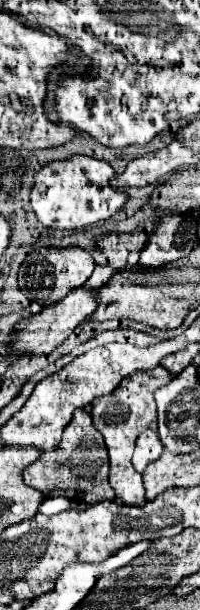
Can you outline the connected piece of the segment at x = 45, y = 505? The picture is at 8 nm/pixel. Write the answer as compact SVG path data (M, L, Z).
M49 497L40 505L38 512L47 516L53 516L69 509L83 511L87 507L88 505L81 503L81 501L71 501L65 497Z

